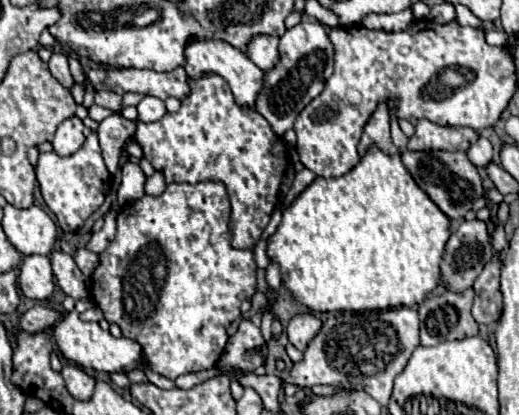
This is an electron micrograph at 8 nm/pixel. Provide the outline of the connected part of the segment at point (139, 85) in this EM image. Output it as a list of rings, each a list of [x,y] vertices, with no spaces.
[[[176,68],[174,72],[154,72],[154,70],[88,70],[88,78],[94,88],[106,88],[118,94],[138,92],[156,96],[166,100],[170,96],[184,100],[190,96],[190,84],[184,74],[184,68]]]

